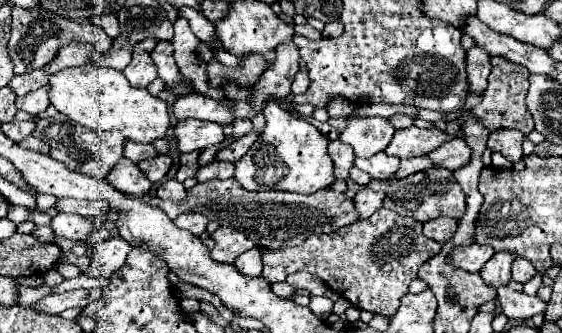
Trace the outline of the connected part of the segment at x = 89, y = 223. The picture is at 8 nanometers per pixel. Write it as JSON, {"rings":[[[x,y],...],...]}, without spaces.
{"rings":[[[58,213],[50,225],[56,235],[62,235],[66,239],[86,239],[96,227],[94,219],[76,213]]]}

